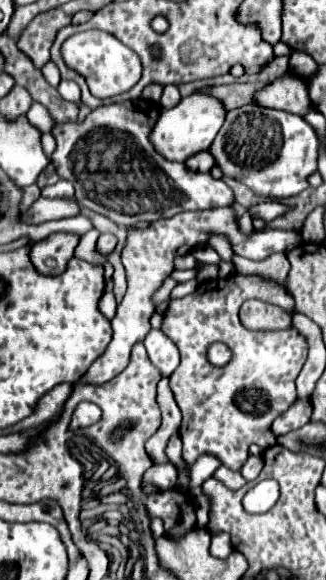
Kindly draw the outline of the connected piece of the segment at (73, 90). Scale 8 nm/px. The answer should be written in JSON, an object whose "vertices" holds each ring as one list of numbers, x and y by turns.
{"vertices":[[61,80,57,90,59,90,61,98,67,100,67,102,79,102,81,100,81,90,73,80]]}

